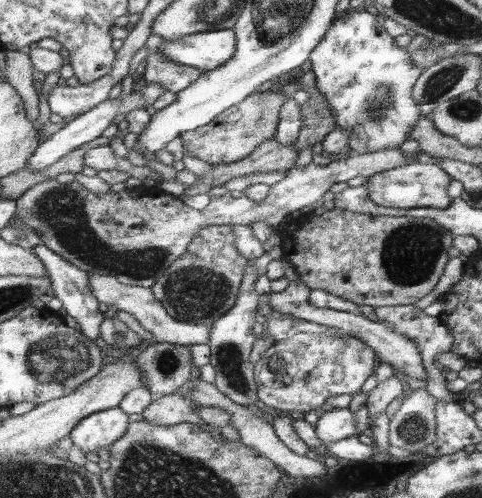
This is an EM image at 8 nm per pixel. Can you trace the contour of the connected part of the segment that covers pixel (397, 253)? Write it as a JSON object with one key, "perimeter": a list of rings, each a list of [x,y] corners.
{"perimeter":[[[336,207],[320,215],[299,216],[280,229],[280,237],[282,258],[297,270],[310,289],[323,289],[356,305],[373,307],[414,305],[430,295],[444,275],[450,261],[448,249],[455,241],[453,231],[429,217],[373,216]]]}

